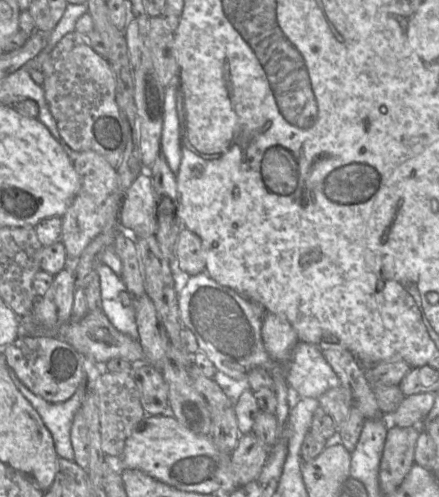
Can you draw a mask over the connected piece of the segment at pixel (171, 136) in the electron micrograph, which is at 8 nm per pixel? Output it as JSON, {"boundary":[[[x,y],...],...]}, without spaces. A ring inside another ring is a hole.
{"boundary":[[[177,77],[166,87],[161,151],[176,176],[181,161],[180,122],[176,110]]]}

